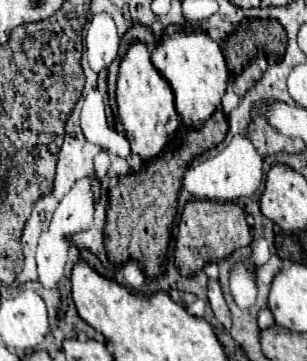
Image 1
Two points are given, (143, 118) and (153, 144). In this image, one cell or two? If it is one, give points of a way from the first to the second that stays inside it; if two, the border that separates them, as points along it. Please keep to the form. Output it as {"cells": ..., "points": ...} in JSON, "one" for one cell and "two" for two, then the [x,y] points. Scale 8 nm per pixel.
{"cells":"one","points":[[147,130]]}

